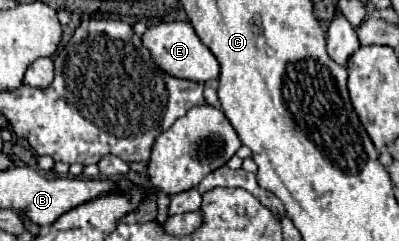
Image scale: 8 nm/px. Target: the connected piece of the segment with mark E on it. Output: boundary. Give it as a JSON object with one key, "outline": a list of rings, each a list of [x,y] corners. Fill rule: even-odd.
{"outline":[[[161,22],[151,28],[141,36],[143,46],[149,48],[153,60],[161,70],[175,78],[185,78],[193,82],[207,82],[207,80],[217,80],[219,78],[219,62],[213,56],[213,52],[197,38],[193,26],[189,22]]]}

